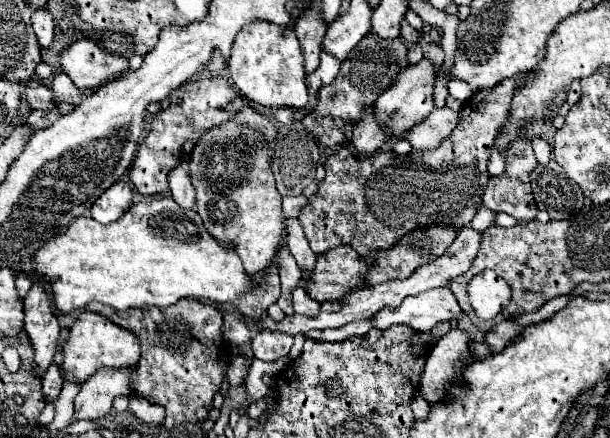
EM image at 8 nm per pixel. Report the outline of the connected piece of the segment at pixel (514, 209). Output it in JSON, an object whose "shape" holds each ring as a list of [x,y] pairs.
{"shape":[[[516,138],[510,144],[508,156],[506,156],[506,172],[500,176],[492,176],[484,194],[482,195],[483,204],[488,206],[492,212],[510,214],[512,218],[516,218],[520,224],[528,224],[536,218],[538,208],[534,204],[532,198],[532,188],[530,188],[530,170],[536,166],[536,158],[532,152],[532,140],[530,138]]]}

